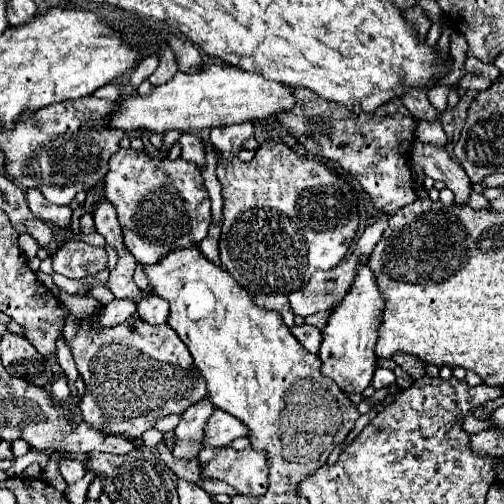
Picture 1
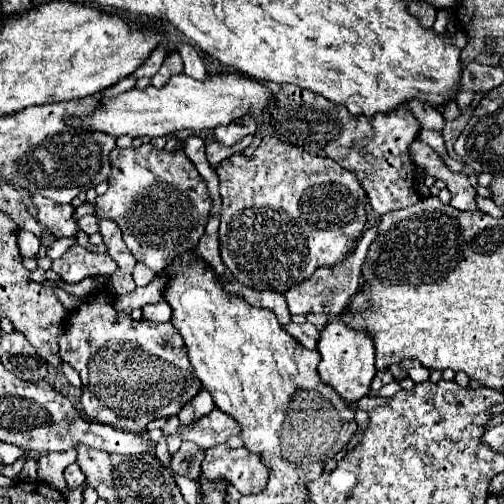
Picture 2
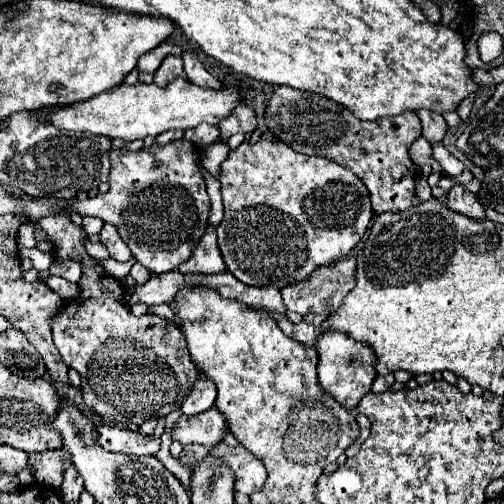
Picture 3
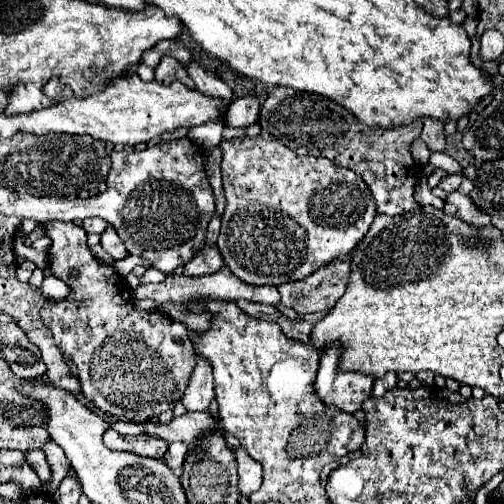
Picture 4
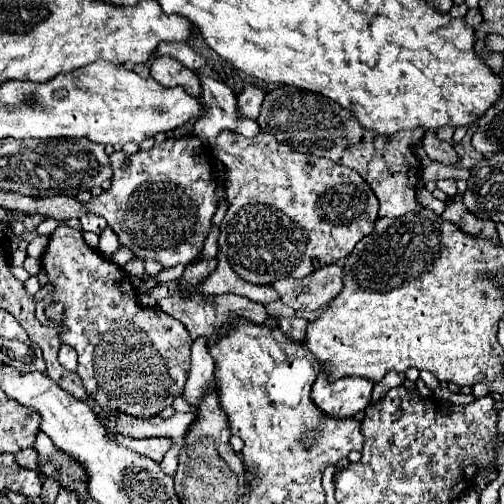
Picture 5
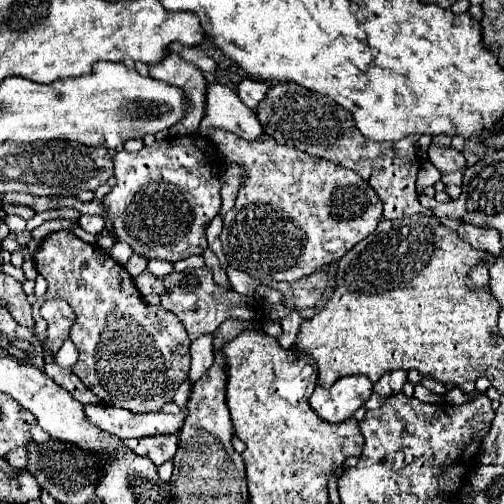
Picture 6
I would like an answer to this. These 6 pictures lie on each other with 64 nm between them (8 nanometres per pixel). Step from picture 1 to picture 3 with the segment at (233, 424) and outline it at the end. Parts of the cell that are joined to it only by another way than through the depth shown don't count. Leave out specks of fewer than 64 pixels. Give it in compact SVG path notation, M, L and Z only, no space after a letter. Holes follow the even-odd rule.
M216 408L188 418L182 416L172 428L172 440L178 440L182 444L202 444L206 448L216 446L226 434L226 418Z

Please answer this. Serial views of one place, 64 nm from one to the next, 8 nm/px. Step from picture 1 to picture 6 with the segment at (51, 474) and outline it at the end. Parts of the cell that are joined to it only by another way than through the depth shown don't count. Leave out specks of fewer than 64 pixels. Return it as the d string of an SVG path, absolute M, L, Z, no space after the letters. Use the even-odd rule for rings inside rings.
M14 448L4 456L12 466L16 468L24 468L26 466L26 450L24 448Z

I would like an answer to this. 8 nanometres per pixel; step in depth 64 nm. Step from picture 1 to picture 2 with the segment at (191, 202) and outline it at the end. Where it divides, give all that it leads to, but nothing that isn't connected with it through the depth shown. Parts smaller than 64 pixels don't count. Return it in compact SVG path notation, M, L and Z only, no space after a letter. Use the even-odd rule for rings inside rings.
M152 144L126 150L114 148L110 162L110 188L104 196L94 200L94 214L114 220L134 258L158 274L178 256L192 252L204 234L212 206L204 178L198 174L192 160L184 156L182 146L174 146L170 152L158 150Z

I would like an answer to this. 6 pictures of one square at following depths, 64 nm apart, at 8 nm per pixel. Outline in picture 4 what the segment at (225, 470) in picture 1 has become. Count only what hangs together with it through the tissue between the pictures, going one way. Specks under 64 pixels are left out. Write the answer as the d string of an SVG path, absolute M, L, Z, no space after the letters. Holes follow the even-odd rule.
M244 448L234 450L236 452L236 460L238 460L238 474L240 474L240 492L244 496L250 496L252 492L256 492L262 484L262 468L256 460L252 460Z

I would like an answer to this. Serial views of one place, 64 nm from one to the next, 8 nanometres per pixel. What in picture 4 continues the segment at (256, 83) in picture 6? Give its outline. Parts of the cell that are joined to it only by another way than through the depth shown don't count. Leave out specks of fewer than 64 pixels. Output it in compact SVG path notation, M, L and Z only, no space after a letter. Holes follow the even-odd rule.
M242 96L236 98L228 112L226 112L226 126L230 128L246 128L250 124L254 124L258 120L258 112L260 112L260 100L258 96Z

